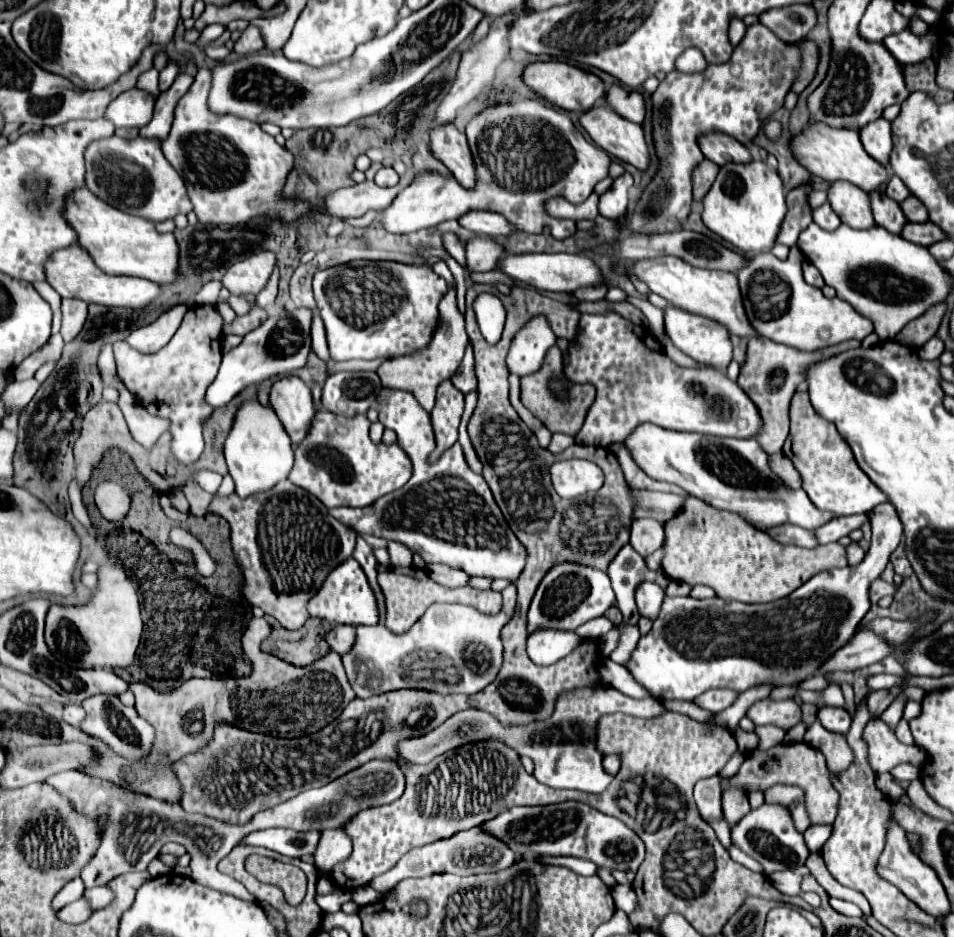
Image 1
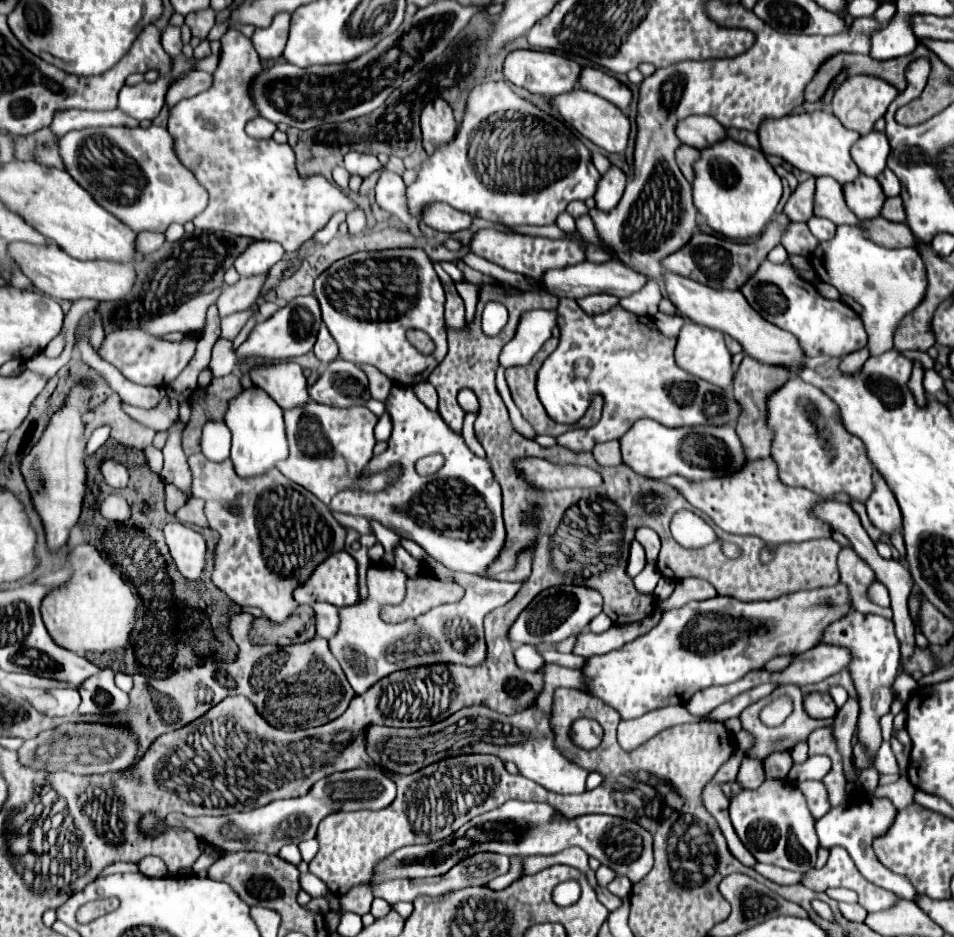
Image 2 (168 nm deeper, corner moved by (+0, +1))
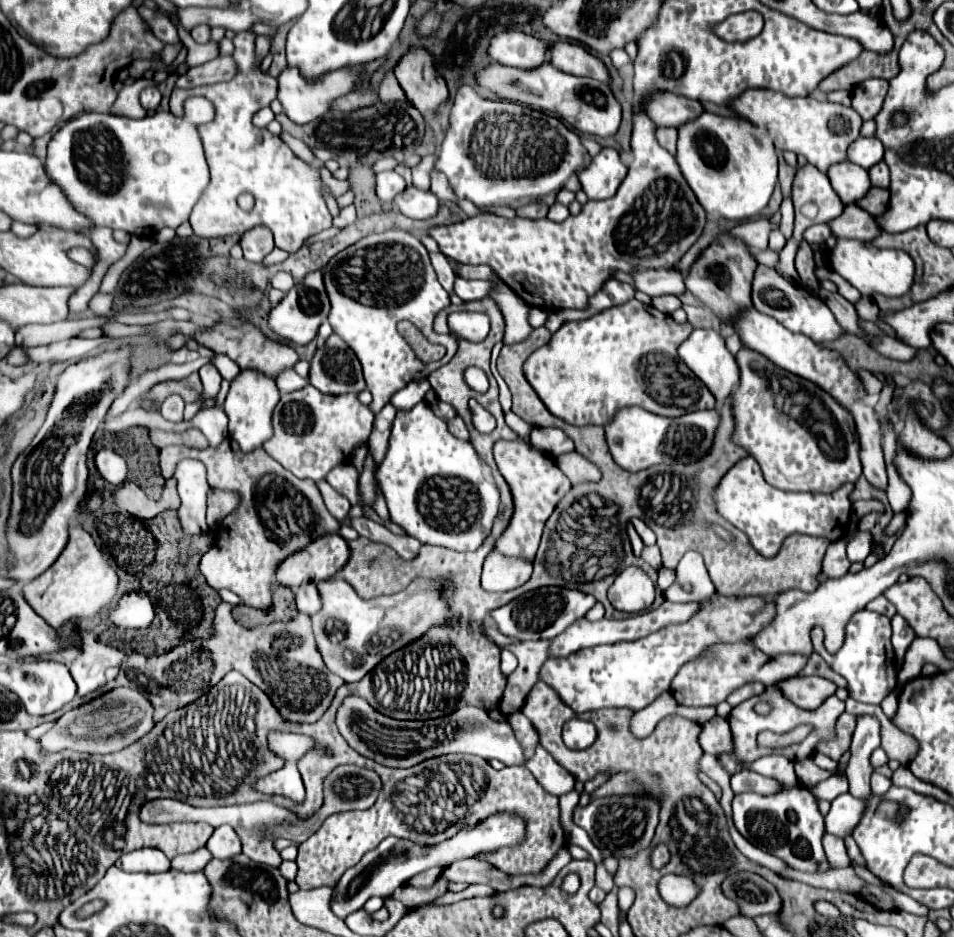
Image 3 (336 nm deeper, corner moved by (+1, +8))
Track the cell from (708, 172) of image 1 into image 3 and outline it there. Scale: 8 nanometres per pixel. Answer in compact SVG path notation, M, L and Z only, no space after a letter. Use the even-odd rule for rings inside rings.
M659 128L659 130L657 130L657 140L659 140L659 144L661 144L663 148L667 148L667 150L675 156L675 152L677 152L677 148L675 148L675 144L677 144L677 130Z

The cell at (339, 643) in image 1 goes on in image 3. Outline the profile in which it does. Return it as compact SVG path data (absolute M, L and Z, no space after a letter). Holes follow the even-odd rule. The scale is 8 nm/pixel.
M303 584L295 590L295 598L297 598L297 608L299 612L307 614L307 616L313 616L321 610L321 596L319 596L319 590L317 586L311 586L309 584Z

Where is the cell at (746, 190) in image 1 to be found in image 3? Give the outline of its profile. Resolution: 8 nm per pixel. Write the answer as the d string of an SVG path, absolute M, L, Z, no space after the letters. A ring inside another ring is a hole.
M705 112L699 120L681 126L677 162L705 212L733 222L761 214L777 184L775 146L767 130L751 126L745 118L723 118Z

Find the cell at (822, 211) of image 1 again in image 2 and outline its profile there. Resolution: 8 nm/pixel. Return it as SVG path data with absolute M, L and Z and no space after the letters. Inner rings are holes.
M812 217L808 221L808 227L812 231L812 235L818 239L818 241L826 241L826 239L832 239L834 233L836 233L836 225L828 219L820 219L820 217Z

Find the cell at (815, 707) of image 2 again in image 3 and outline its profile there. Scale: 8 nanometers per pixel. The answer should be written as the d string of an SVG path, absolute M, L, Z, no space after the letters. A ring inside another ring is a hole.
M821 676L787 678L787 682L781 682L781 686L783 686L783 694L787 694L787 698L803 710L819 708L837 690L833 682Z

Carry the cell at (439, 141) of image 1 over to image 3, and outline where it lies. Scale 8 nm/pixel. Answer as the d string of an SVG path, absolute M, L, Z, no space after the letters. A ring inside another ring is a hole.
M411 50L397 66L395 76L405 90L409 102L425 116L435 112L441 104L449 100L447 84L437 76L433 68L433 58L425 50Z

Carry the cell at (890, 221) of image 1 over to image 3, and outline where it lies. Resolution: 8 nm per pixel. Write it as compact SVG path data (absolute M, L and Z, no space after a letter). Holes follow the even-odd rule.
M849 160L831 166L831 170L827 172L833 190L839 194L839 198L845 204L853 204L859 202L861 198L865 198L865 194L871 190L871 178L869 172Z

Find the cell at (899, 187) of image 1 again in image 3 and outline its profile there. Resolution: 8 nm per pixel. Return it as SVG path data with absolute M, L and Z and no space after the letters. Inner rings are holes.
M879 162L873 168L869 168L869 176L871 176L873 186L889 188L889 168L887 168L885 162Z

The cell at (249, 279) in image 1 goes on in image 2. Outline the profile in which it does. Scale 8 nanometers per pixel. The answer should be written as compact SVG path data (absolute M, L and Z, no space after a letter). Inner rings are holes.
M252 241L240 257L236 257L234 267L242 277L252 277L260 273L268 273L274 263L278 263L284 255L282 245L274 241Z

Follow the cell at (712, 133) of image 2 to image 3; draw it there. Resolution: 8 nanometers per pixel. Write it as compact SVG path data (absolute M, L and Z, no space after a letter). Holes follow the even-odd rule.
M659 94L659 98L651 98L647 102L647 114L657 126L673 126L679 128L705 112L701 102L689 98L675 98L675 94Z

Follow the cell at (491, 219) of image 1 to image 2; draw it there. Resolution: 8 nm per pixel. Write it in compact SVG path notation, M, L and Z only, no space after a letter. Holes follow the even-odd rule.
M428 205L428 209L424 209L422 223L436 229L436 231L456 233L456 231L470 227L472 215L460 213L460 211L452 209L450 205Z

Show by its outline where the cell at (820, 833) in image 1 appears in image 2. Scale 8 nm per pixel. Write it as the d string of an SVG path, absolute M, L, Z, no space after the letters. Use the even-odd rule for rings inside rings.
M866 797L862 803L860 799L850 803L842 803L838 807L832 807L822 819L816 821L816 833L818 833L818 839L820 839L820 847L826 847L826 849L832 849L832 847L844 847L854 865L858 867L858 871L874 885L878 887L884 887L892 893L896 893L898 897L904 897L908 901L912 901L916 897L916 891L914 887L910 885L910 881L906 877L900 877L892 871L888 871L884 865L880 865L880 861L876 859L874 851L872 851L872 839L876 835L882 835L888 831L888 827L892 825L896 817L896 807L892 805L892 801L888 801L888 797L880 799L880 797Z

